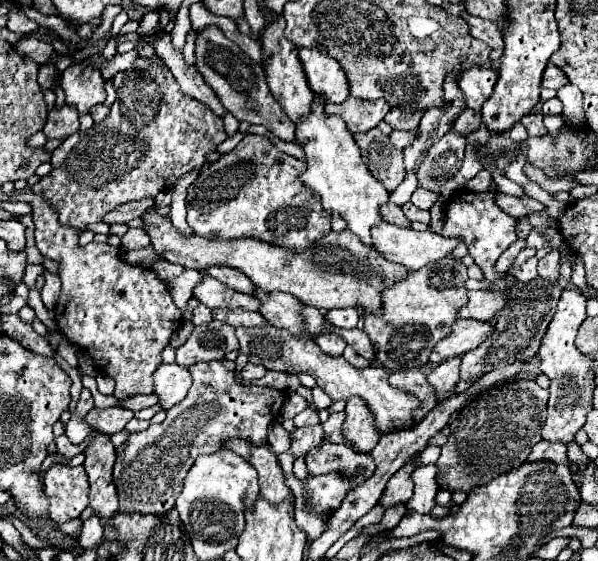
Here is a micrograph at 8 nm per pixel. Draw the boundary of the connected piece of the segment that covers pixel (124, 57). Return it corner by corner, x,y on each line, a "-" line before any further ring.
136,49
126,52
124,54
117,53
114,59
108,60
107,65
98,67
104,80
110,80
117,72
126,72
135,68
135,61
138,57

